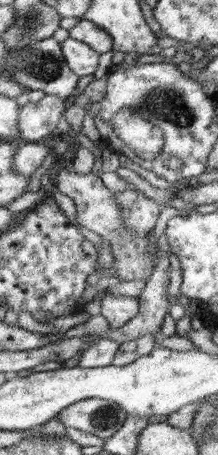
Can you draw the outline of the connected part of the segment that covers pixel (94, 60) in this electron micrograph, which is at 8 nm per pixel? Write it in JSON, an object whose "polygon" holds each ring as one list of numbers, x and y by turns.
{"polygon":[[69,36,61,44,65,64,79,77,91,75,98,68,100,55,89,45]]}

